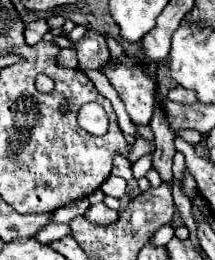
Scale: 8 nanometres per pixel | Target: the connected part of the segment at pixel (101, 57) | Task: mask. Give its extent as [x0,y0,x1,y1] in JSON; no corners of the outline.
[75,30,111,70]

